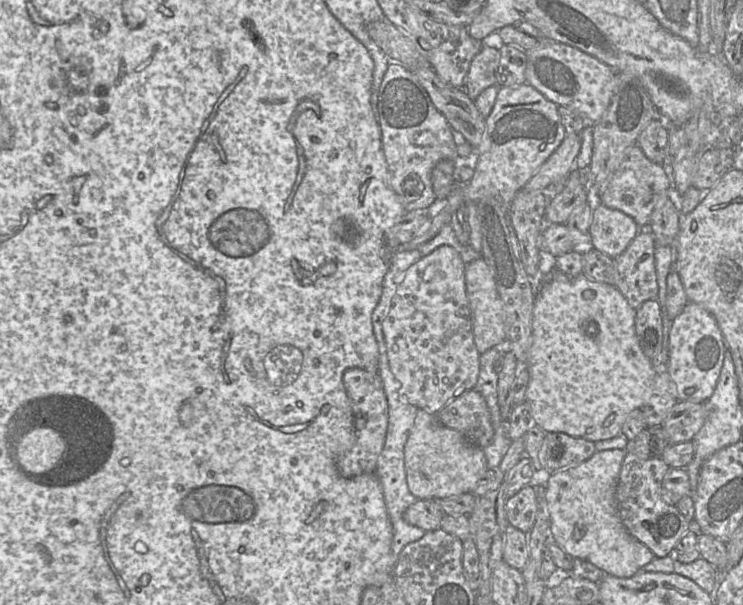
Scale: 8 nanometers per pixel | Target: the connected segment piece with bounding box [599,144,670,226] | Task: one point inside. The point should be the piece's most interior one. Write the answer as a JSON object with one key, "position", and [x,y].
{"position":[638,186]}

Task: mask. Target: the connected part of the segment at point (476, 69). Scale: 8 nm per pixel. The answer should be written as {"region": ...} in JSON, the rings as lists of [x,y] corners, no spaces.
{"region":[[[483,45],[472,59],[464,88],[466,94],[475,101],[486,88],[497,84],[496,70],[500,62],[500,50]]]}

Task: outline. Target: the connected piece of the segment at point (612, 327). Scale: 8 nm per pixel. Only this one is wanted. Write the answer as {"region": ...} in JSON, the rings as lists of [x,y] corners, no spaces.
{"region":[[[556,270],[546,282],[540,285],[535,294],[533,308],[532,344],[528,360],[529,383],[525,396],[534,424],[546,433],[566,433],[569,436],[584,438],[592,442],[611,439],[622,433],[621,428],[628,414],[634,409],[641,408],[650,397],[657,373],[640,348],[635,332],[636,313],[637,310],[629,305],[626,298],[614,285],[594,281],[584,274],[571,277]]]}

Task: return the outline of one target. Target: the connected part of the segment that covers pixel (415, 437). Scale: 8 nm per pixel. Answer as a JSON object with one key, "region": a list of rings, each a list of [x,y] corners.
{"region":[[[418,409],[413,428],[404,448],[409,491],[421,500],[444,499],[471,493],[488,465],[482,448],[459,431],[444,426],[427,410]]]}

